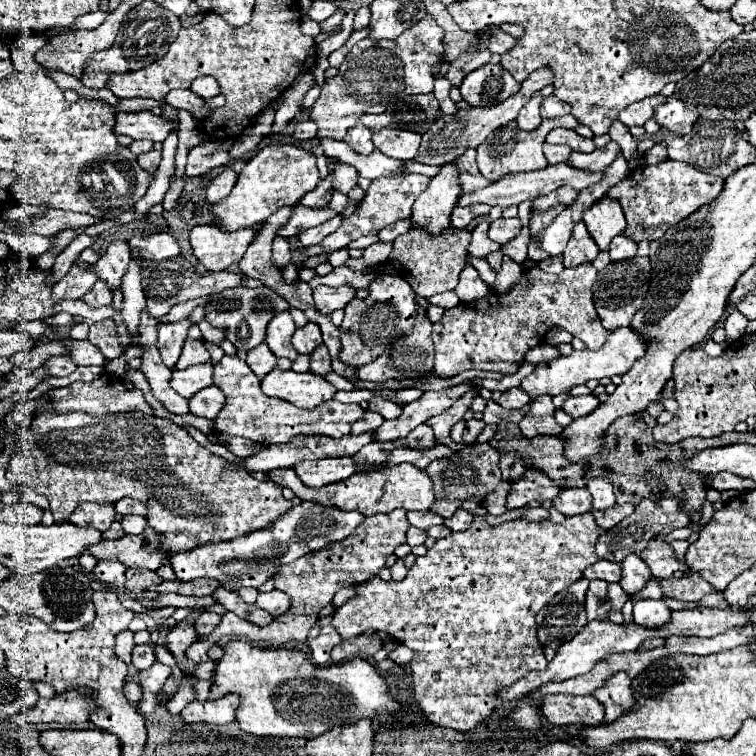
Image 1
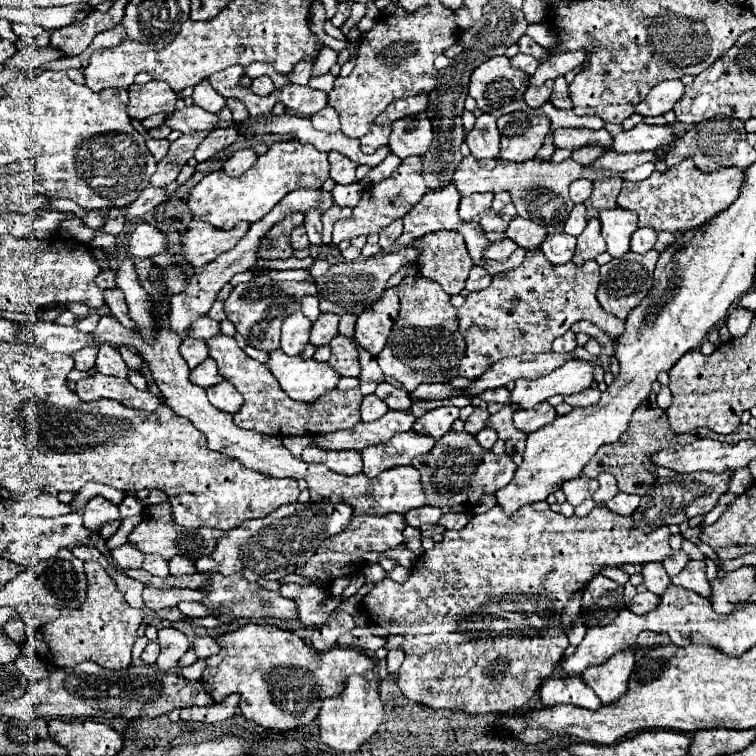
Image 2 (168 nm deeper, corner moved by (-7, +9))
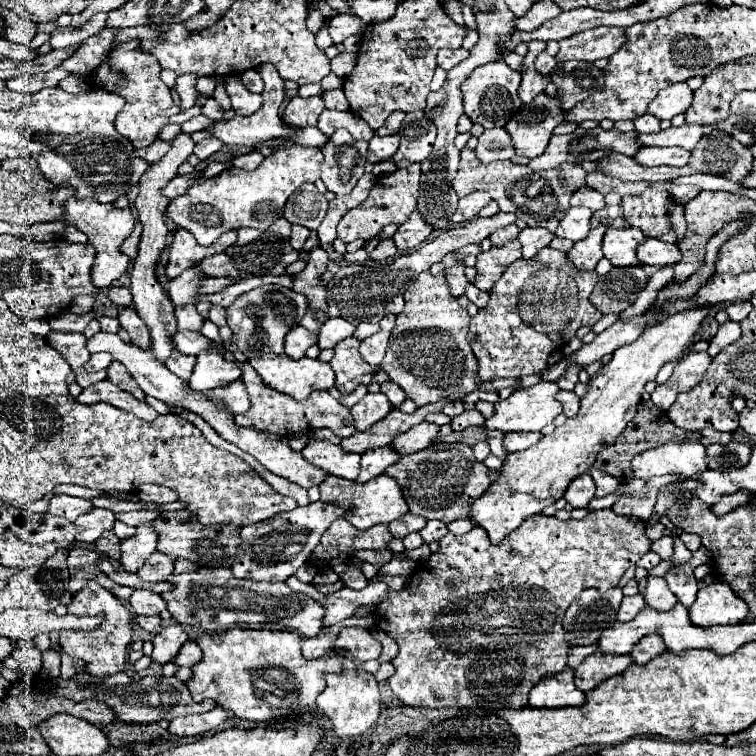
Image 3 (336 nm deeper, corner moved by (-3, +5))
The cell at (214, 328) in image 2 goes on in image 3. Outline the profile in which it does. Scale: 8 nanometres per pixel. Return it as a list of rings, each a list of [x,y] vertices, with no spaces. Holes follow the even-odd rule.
[[[193,305],[177,307],[175,317],[177,317],[177,329],[179,331],[199,331],[205,323],[205,319],[197,313],[197,309]]]

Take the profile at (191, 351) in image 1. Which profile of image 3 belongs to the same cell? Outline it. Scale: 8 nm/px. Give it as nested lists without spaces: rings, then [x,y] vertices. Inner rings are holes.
[[[173,351],[171,357],[167,359],[165,367],[167,367],[171,373],[175,373],[177,377],[183,377],[183,379],[187,381],[187,379],[191,377],[191,373],[193,373],[195,361],[197,361],[195,355],[183,355],[183,353],[179,353],[179,351]]]

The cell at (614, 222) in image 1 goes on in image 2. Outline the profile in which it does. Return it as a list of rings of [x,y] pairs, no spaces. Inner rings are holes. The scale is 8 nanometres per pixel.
[[[609,209],[599,215],[603,227],[603,239],[611,257],[623,257],[629,251],[631,235],[639,229],[637,213],[625,209]]]

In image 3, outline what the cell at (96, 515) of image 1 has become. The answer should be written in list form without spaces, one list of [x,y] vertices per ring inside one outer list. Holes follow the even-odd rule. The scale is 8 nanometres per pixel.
[[[93,507],[91,513],[85,513],[85,515],[77,517],[77,521],[75,521],[75,527],[77,527],[75,539],[83,541],[83,543],[93,543],[93,541],[97,541],[97,537],[103,531],[111,529],[113,523],[115,523],[113,511],[101,509],[101,507]]]

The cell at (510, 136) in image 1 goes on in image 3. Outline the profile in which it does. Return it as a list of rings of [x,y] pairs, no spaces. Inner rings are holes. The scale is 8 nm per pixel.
[[[537,95],[531,105],[523,105],[519,115],[507,121],[505,129],[513,139],[515,153],[533,159],[545,151],[553,129],[561,121],[559,99]]]

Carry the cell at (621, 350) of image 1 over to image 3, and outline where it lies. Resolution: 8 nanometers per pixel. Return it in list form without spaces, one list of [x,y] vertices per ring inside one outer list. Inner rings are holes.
[[[541,381],[541,383],[537,383],[529,389],[517,389],[507,399],[495,403],[495,415],[485,421],[485,427],[499,429],[503,433],[509,433],[509,431],[539,431],[545,425],[549,425],[563,409],[563,405],[559,405],[559,401],[555,399],[559,391],[561,389],[559,389],[557,383],[545,383],[545,381]]]

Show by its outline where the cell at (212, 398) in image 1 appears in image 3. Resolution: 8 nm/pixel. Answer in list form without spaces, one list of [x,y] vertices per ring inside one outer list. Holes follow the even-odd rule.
[[[233,381],[231,385],[225,387],[215,387],[213,391],[209,391],[209,397],[215,403],[223,403],[227,407],[227,411],[231,413],[245,413],[249,409],[249,397],[247,391],[243,387],[243,381]]]

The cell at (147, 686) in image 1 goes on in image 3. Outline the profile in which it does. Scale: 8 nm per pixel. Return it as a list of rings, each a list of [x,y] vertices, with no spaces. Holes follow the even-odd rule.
[[[169,625],[165,627],[161,633],[157,633],[153,637],[153,655],[151,659],[159,665],[165,665],[169,661],[175,659],[175,655],[179,653],[179,649],[183,647],[183,643],[187,641],[187,633],[179,627],[179,625]]]

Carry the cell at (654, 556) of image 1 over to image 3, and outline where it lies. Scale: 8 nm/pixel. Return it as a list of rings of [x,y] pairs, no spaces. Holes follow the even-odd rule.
[[[601,509],[601,511],[591,511],[587,513],[587,517],[575,521],[575,519],[567,519],[567,521],[559,521],[557,517],[545,517],[545,515],[531,515],[527,517],[519,529],[511,531],[501,543],[493,545],[487,537],[487,531],[479,525],[475,525],[469,533],[465,535],[453,535],[447,533],[441,541],[439,541],[439,551],[431,553],[431,557],[423,563],[419,563],[415,567],[415,571],[411,573],[407,587],[401,591],[393,591],[389,593],[387,601],[381,601],[375,607],[375,627],[385,631],[387,635],[391,635],[397,645],[399,645],[399,653],[393,659],[395,665],[395,675],[389,677],[389,687],[391,691],[409,707],[427,707],[427,709],[445,709],[445,707],[491,707],[491,709],[503,709],[503,707],[525,707],[527,705],[527,695],[531,691],[531,687],[535,685],[535,681],[539,681],[541,677],[545,677],[547,673],[559,673],[567,667],[567,641],[565,641],[565,631],[563,631],[563,615],[567,611],[567,607],[571,605],[571,601],[575,601],[579,597],[579,593],[583,589],[595,587],[599,591],[607,591],[611,587],[617,587],[621,575],[647,551],[651,549],[651,539],[645,535],[645,523],[641,519],[631,521],[629,517],[623,515],[615,515],[611,509]]]

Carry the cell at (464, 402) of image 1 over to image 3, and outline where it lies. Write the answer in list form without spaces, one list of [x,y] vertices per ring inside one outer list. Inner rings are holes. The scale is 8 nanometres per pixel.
[[[419,423],[415,425],[415,429],[409,429],[407,433],[401,433],[399,437],[395,437],[395,441],[391,443],[401,455],[409,455],[421,449],[427,449],[433,445],[433,439],[439,437],[439,425],[437,423]]]

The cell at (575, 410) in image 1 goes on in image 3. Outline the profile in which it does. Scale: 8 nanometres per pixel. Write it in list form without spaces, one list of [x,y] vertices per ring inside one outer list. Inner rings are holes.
[[[561,391],[559,401],[563,403],[563,413],[567,417],[575,417],[581,409],[581,397],[575,391]]]

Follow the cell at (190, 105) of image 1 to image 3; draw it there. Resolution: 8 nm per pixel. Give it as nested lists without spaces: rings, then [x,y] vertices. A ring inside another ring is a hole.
[[[211,97],[211,99],[207,99],[207,103],[203,105],[203,109],[201,109],[201,113],[205,115],[205,117],[209,117],[209,119],[213,119],[213,121],[219,121],[219,119],[223,119],[223,109],[221,109],[221,105]]]

